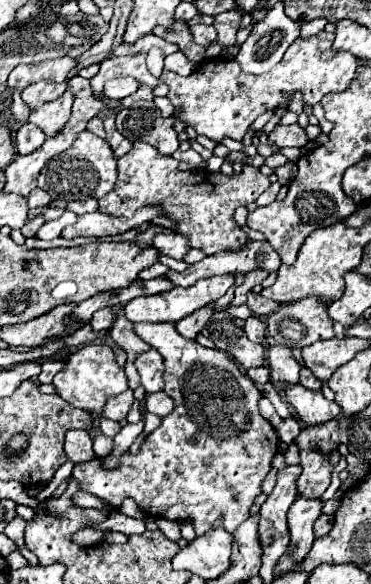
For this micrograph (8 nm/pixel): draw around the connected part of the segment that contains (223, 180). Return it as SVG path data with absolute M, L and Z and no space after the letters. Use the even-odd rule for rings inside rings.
M135 142L133 148L119 158L119 180L115 190L111 190L105 198L99 200L99 212L107 212L113 216L131 218L137 208L145 204L161 204L169 218L179 220L179 230L185 238L189 238L191 248L201 248L205 254L215 254L221 250L237 250L245 244L247 234L233 220L233 210L237 206L247 206L257 200L269 188L269 178L259 172L259 168L243 166L241 174L223 176L221 172L213 174L207 170L181 170L179 160L173 156L161 156L151 144Z

